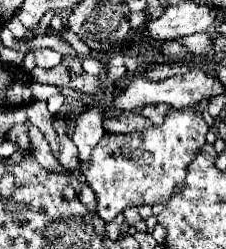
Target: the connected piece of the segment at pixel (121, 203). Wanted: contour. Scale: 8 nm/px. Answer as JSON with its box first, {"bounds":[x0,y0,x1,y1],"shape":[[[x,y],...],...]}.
{"bounds":[80,109,208,221],"shape":[[[196,109],[170,111],[160,127],[140,135],[106,133],[94,147],[90,163],[80,167],[88,187],[96,193],[98,215],[104,221],[110,221],[132,205],[166,203],[174,193],[174,185],[178,187],[184,183],[186,167],[206,143],[206,133],[208,125]]]}

